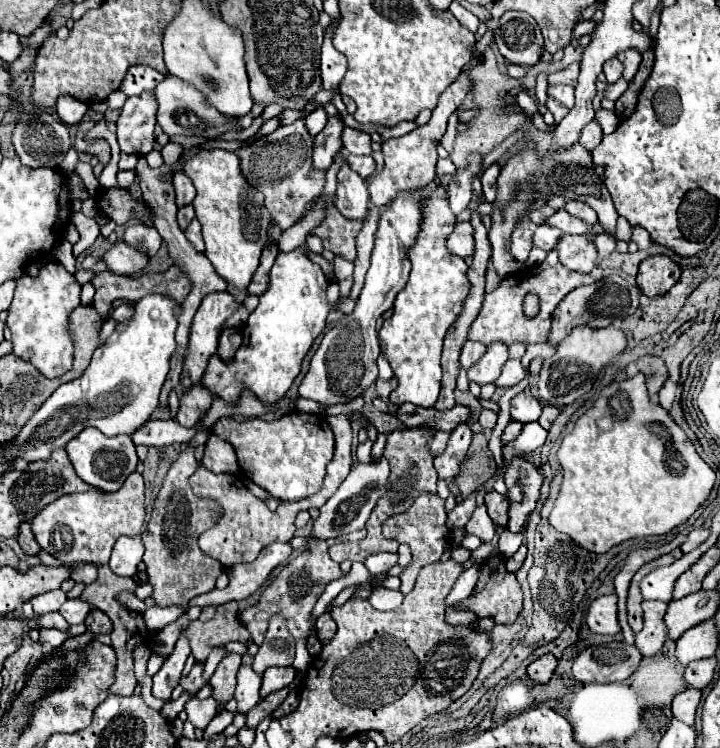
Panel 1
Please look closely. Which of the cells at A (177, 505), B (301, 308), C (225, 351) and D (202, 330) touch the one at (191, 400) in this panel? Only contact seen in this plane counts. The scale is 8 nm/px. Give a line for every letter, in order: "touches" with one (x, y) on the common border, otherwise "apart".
A: touches (199, 418)
B: touches (207, 388)
C: apart
D: touches (191, 385)

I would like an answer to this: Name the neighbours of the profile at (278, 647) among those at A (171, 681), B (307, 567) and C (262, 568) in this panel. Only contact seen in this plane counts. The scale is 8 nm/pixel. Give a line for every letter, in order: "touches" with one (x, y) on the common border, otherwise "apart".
A: apart
B: touches (286, 627)
C: apart

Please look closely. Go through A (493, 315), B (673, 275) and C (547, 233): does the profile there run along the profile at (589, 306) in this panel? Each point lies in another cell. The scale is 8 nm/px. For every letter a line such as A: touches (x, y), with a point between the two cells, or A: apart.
A: touches (560, 302)
B: touches (639, 289)
C: apart

